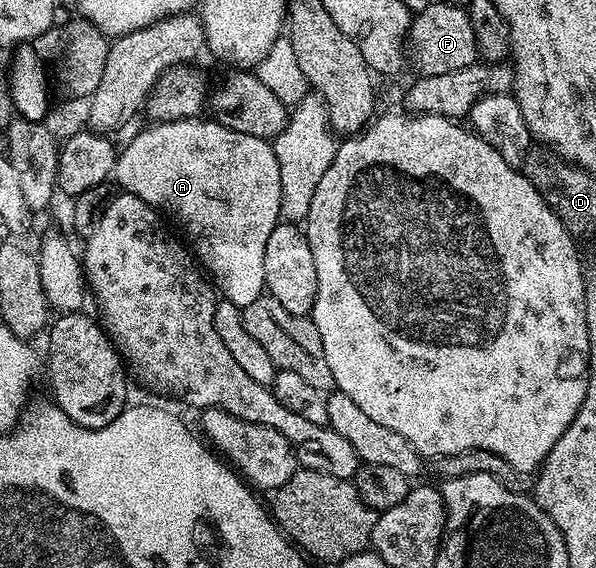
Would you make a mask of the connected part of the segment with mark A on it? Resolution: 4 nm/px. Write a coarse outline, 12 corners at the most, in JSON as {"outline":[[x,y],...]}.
{"outline":[[214,118],[152,123],[122,191],[187,223],[242,310],[283,210],[272,141]]}

